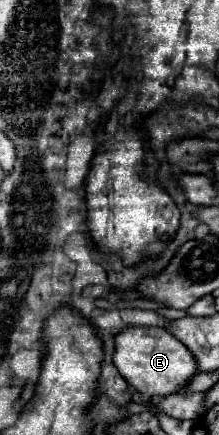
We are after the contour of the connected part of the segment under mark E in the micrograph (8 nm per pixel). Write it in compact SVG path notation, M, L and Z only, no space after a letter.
M129 326L115 338L117 350L113 356L115 366L119 368L121 376L147 398L151 396L171 396L185 390L195 374L199 374L197 362L187 346L179 342L173 334L165 328L151 328L151 326Z

